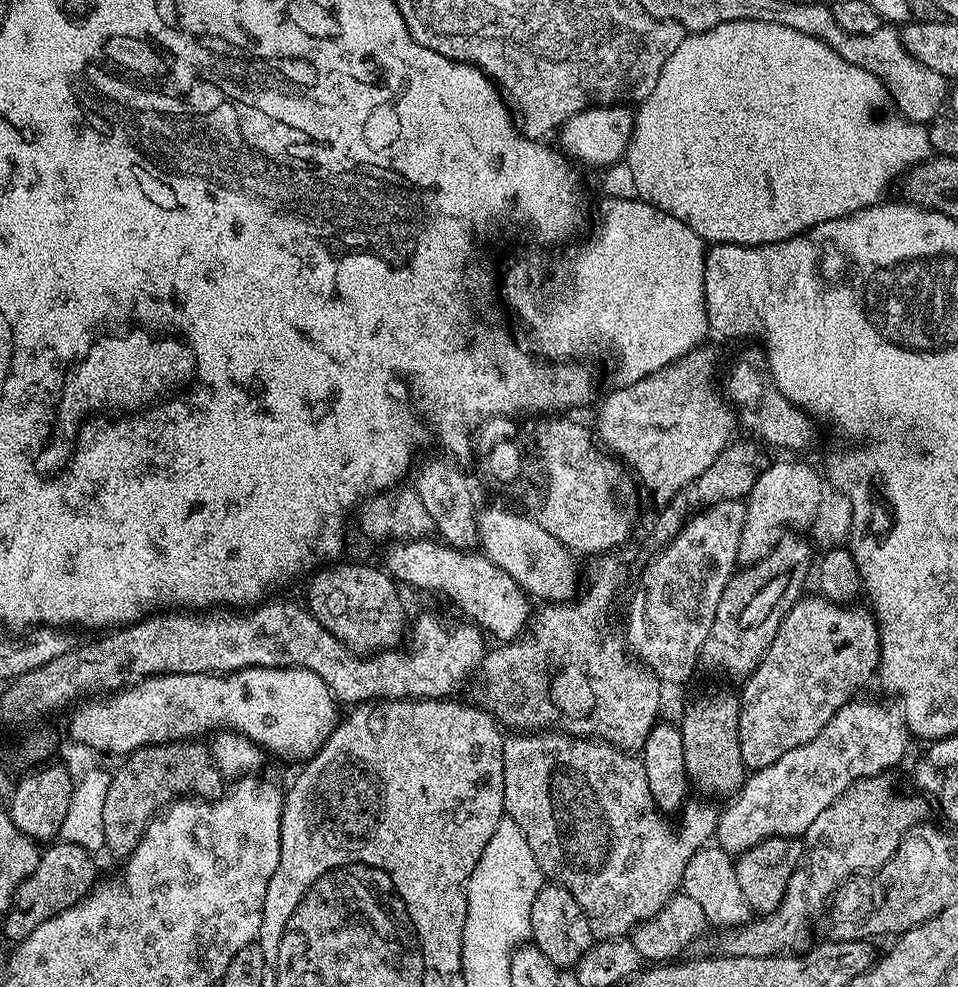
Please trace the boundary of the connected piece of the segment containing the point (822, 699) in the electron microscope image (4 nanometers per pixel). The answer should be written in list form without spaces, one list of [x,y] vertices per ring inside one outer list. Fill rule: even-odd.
[[[819,594],[805,595],[782,618],[774,642],[766,650],[760,665],[743,681],[744,692],[740,697],[740,745],[745,769],[765,768],[786,750],[794,750],[810,742],[830,722],[830,718],[849,700],[868,679],[877,675],[880,666],[880,628],[876,617],[867,607],[841,606],[825,600]],[[836,628],[844,628],[841,634]]]

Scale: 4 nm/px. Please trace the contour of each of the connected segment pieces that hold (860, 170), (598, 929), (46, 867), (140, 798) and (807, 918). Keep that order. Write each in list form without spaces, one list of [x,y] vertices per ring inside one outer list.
[[[758,20],[722,22],[705,32],[685,35],[678,50],[666,58],[666,66],[662,66],[658,74],[658,86],[654,86],[654,90],[650,90],[648,97],[639,101],[635,109],[626,161],[634,174],[639,199],[686,222],[686,226],[690,226],[690,230],[697,232],[704,241],[745,246],[777,244],[799,236],[801,232],[808,232],[827,220],[852,216],[858,210],[881,203],[885,199],[884,191],[892,179],[895,181],[903,177],[908,169],[933,155],[928,128],[906,120],[900,114],[888,116],[889,104],[888,89],[877,76],[862,66],[846,62],[846,58],[840,57],[829,44],[816,36],[782,24]]]
[[[532,730],[505,739],[502,758],[504,811],[526,834],[530,850],[553,884],[560,884],[582,906],[597,941],[627,937],[637,924],[654,918],[681,891],[688,859],[715,837],[720,812],[707,799],[689,799],[679,813],[680,825],[671,828],[669,817],[656,807],[646,782],[644,761],[604,740],[567,736],[557,730]]]
[[[63,842],[53,843],[41,851],[38,866],[20,884],[12,909],[3,917],[4,932],[12,942],[25,940],[35,928],[42,926],[42,922],[74,906],[91,892],[92,885],[98,880],[96,864],[92,860],[95,859],[82,846]]]
[[[193,738],[191,740],[171,740],[169,744],[148,744],[144,748],[139,748],[137,752],[128,753],[124,764],[120,769],[115,769],[112,772],[112,781],[110,782],[110,790],[106,790],[106,803],[102,805],[102,834],[104,835],[104,848],[107,851],[121,852],[127,854],[136,849],[136,844],[140,840],[140,836],[144,832],[144,828],[157,812],[161,811],[165,806],[172,803],[177,798],[215,798],[224,795],[226,791],[225,777],[220,775],[220,770],[216,766],[216,761],[212,758],[212,749],[207,743],[201,742],[199,739]]]
[[[825,856],[811,858],[807,862],[801,863],[796,871],[792,873],[790,882],[786,886],[784,901],[777,907],[775,912],[767,913],[766,918],[760,918],[755,922],[749,922],[739,928],[730,928],[719,933],[721,956],[774,956],[777,954],[800,954],[813,943],[812,932],[808,927],[812,924],[812,919],[816,915],[825,911],[826,905],[831,901],[833,893],[836,892],[841,883],[838,878],[838,870],[834,870],[832,862],[828,862]]]

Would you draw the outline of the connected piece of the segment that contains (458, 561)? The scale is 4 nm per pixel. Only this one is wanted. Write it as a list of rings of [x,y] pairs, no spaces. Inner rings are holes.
[[[436,538],[396,542],[391,547],[392,549],[385,554],[382,564],[393,580],[397,582],[405,580],[410,587],[421,588],[424,592],[441,592],[464,615],[461,617],[479,626],[489,637],[497,636],[497,641],[515,640],[527,629],[534,612],[534,608],[528,605],[530,603],[528,593],[518,586],[518,582],[514,582],[514,578],[510,578],[510,574],[506,574],[506,570],[490,562],[488,557],[479,551],[452,548],[448,543]]]

